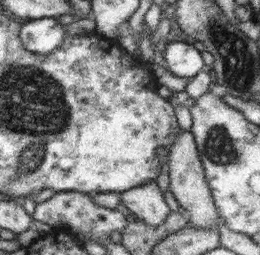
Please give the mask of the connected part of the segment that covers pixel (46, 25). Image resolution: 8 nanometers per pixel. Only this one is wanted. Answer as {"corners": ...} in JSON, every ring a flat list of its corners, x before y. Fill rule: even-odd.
{"corners":[[57,17,24,20,20,37,27,50,51,54,69,36,65,26]]}

